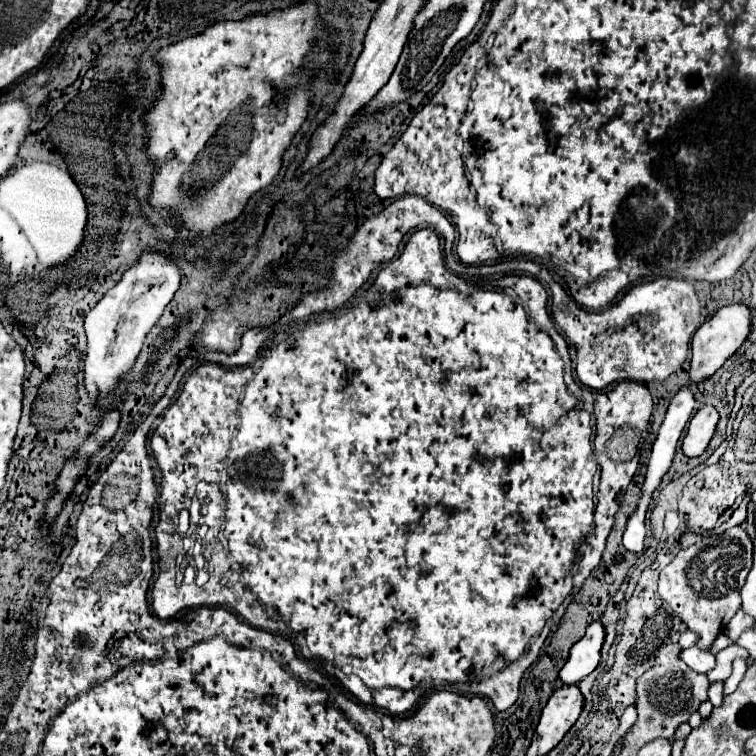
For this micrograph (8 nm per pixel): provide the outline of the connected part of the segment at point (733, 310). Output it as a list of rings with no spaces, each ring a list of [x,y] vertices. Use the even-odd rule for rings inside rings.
[[[732,303],[718,309],[710,321],[700,325],[700,329],[694,333],[694,339],[692,339],[692,365],[690,365],[692,383],[704,381],[710,375],[714,375],[724,365],[724,361],[730,359],[744,345],[744,341],[752,331],[750,321],[752,321],[752,311],[742,303]]]

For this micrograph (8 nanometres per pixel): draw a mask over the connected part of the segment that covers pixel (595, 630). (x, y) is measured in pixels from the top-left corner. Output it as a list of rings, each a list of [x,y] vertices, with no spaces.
[[[594,621],[586,629],[586,635],[570,649],[570,657],[560,671],[560,681],[564,685],[580,683],[586,675],[590,675],[598,667],[602,641],[604,641],[604,627],[600,625],[600,621]]]

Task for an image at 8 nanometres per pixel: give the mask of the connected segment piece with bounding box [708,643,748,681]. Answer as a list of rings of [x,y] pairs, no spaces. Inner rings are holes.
[[[730,645],[726,649],[722,649],[718,655],[716,655],[716,667],[712,671],[708,671],[708,681],[726,681],[732,673],[732,661],[736,657],[742,657],[742,659],[748,659],[748,651],[744,647],[738,647],[738,645]]]

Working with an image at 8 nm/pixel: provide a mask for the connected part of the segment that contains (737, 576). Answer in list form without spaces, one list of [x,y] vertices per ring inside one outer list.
[[[732,527],[720,535],[706,537],[682,549],[672,563],[660,571],[658,593],[682,619],[686,629],[698,635],[696,647],[710,651],[716,637],[724,633],[728,621],[740,609],[740,589],[752,567],[752,541],[742,527]]]

